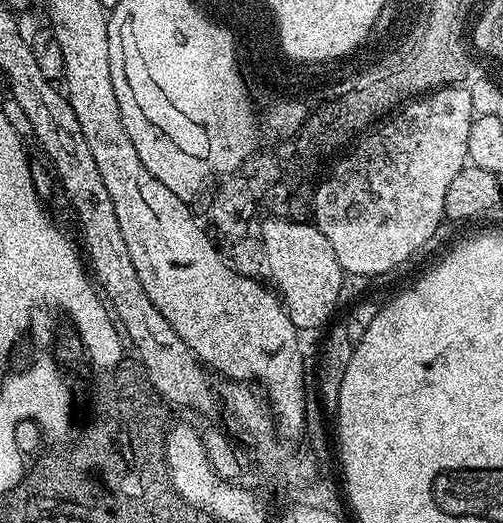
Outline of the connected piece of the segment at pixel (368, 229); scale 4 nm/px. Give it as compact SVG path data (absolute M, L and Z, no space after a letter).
M452 85L450 87L441 87L438 91L428 91L427 94L410 100L402 110L392 114L386 122L376 126L370 133L364 134L362 138L354 144L356 147L353 148L352 146L350 150L346 152L342 166L339 166L338 170L335 170L334 175L331 175L331 179L327 180L327 183L323 185L323 189L320 191L319 221L315 224L315 228L317 228L318 231L325 233L329 245L333 245L333 254L337 256L337 261L341 265L343 272L348 276L387 275L394 267L401 266L414 251L421 250L422 247L434 237L435 230L437 230L442 223L445 223L447 213L445 209L445 193L449 193L449 185L452 183L453 177L457 177L457 173L461 173L461 169L468 166L467 150L469 149L469 129L471 128L471 121L475 116L473 101L470 99L470 94L467 92L466 86Z

